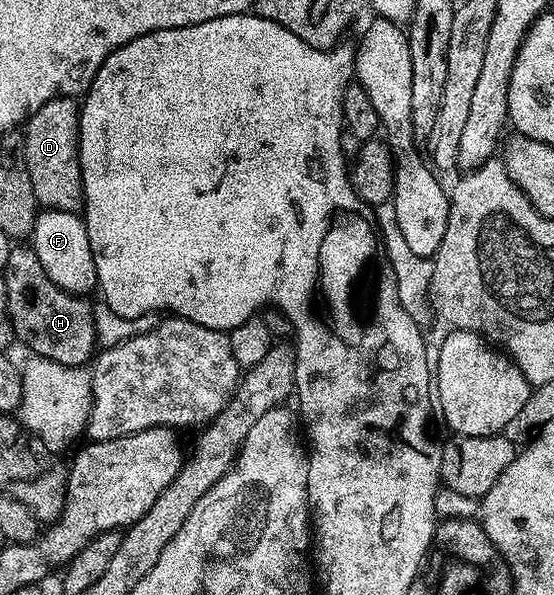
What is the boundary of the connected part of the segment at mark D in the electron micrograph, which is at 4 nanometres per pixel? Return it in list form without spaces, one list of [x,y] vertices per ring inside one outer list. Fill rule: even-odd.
[[[59,96],[29,116],[23,125],[24,161],[30,170],[34,198],[41,209],[79,213],[84,207],[80,169],[80,104],[71,96]]]

